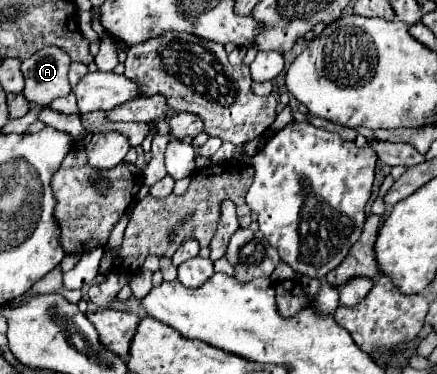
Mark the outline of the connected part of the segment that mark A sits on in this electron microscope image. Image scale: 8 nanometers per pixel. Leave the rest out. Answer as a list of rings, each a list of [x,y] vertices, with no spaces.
[[[42,48],[20,64],[26,80],[22,94],[28,98],[30,108],[46,108],[52,100],[72,92],[68,66],[70,56],[60,48]]]

